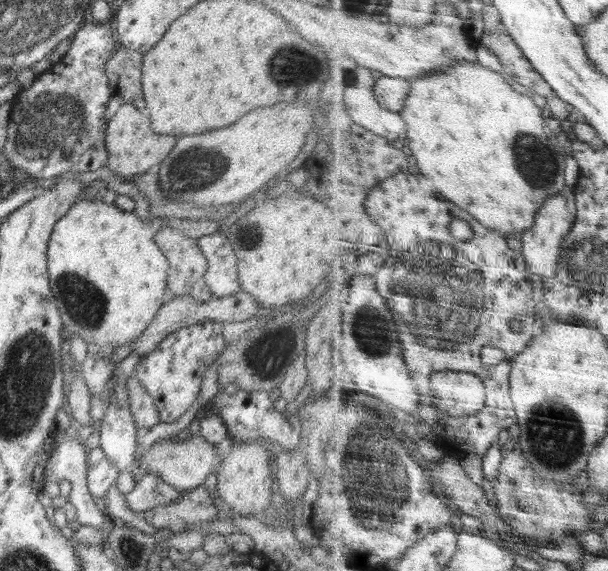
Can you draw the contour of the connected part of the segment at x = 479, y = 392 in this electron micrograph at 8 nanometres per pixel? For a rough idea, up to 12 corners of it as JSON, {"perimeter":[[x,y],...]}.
{"perimeter":[[473,372],[432,376],[434,407],[454,418],[487,405]]}

